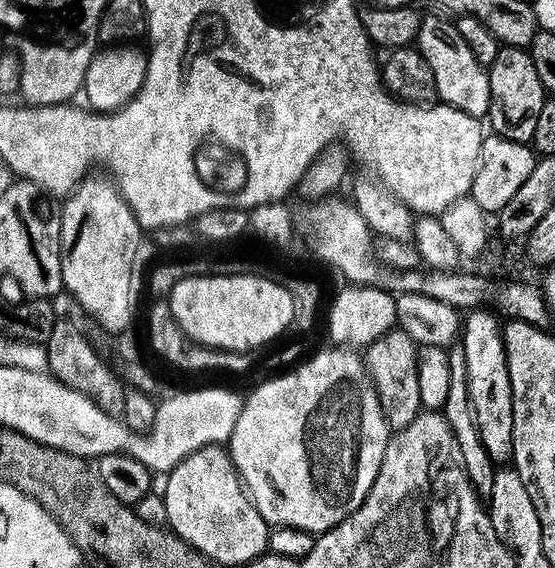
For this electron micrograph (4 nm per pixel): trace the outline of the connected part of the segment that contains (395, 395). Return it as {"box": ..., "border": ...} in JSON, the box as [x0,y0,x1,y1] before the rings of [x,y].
{"box":[362,329,422,429],"border":[[[393,329],[378,337],[378,341],[369,345],[362,355],[364,367],[368,371],[368,376],[372,378],[372,388],[380,398],[382,413],[392,429],[410,425],[410,421],[414,421],[414,417],[418,417],[422,410],[422,396],[418,390],[417,346],[405,331]]]}

